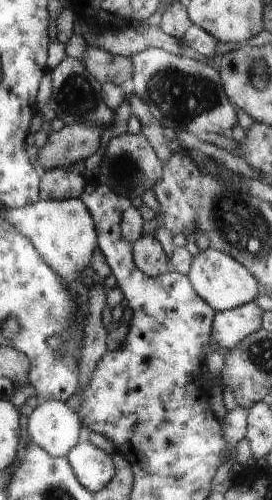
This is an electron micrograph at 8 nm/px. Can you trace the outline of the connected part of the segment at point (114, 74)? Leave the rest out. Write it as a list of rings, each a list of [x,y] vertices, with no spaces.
[[[97,47],[85,49],[82,64],[99,83],[121,86],[133,75],[132,61],[128,57],[111,55]]]

